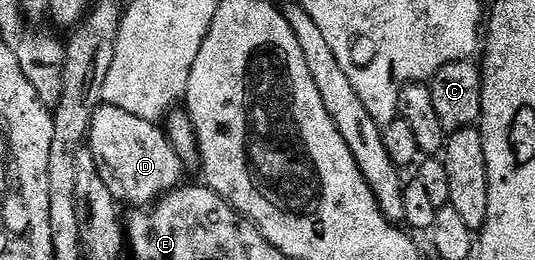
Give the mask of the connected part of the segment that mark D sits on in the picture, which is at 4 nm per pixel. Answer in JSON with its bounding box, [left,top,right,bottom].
[86,104,181,206]

